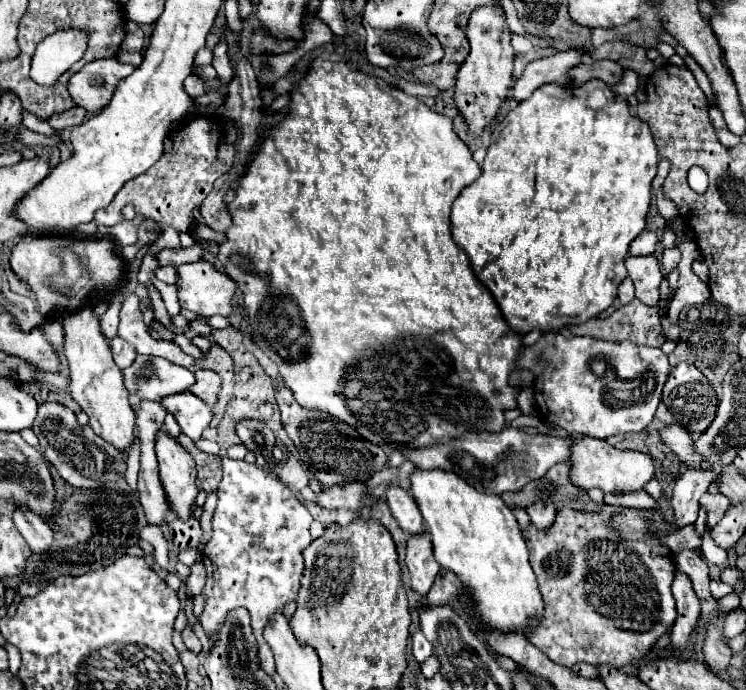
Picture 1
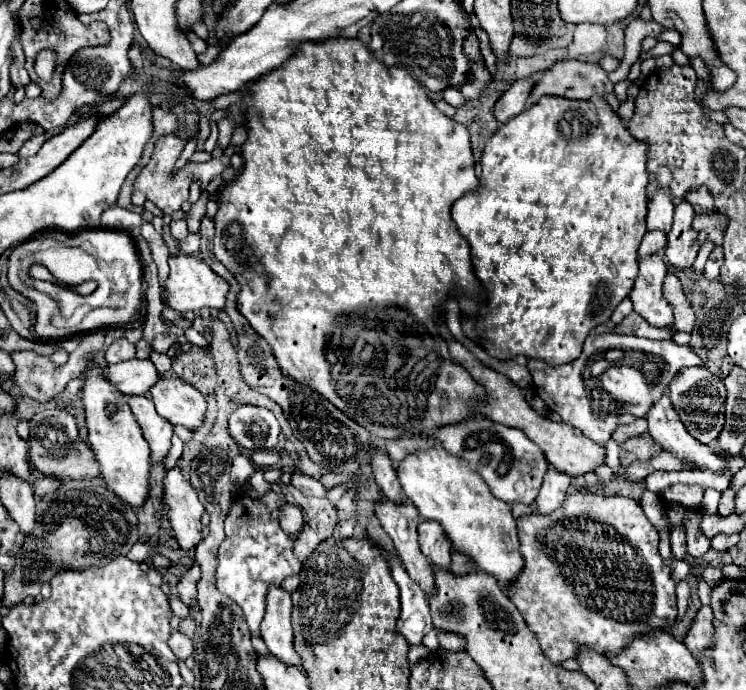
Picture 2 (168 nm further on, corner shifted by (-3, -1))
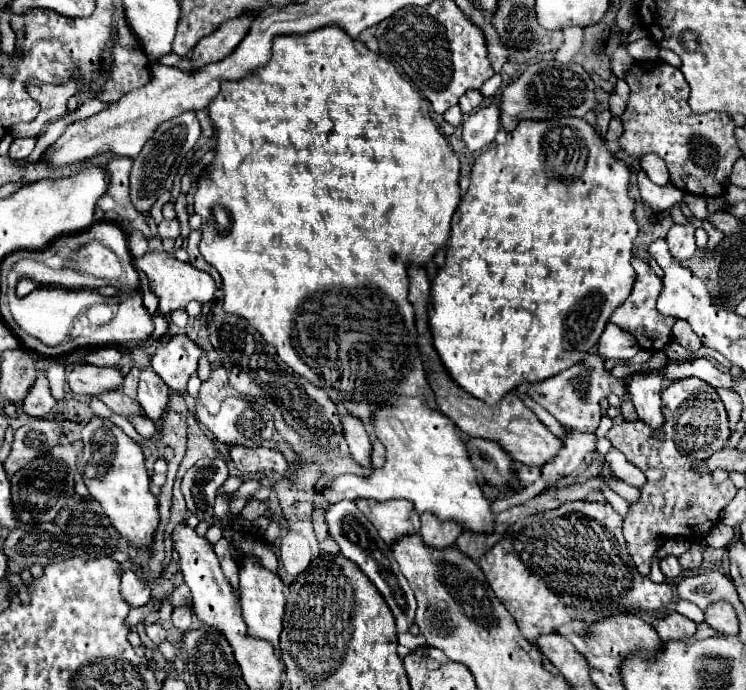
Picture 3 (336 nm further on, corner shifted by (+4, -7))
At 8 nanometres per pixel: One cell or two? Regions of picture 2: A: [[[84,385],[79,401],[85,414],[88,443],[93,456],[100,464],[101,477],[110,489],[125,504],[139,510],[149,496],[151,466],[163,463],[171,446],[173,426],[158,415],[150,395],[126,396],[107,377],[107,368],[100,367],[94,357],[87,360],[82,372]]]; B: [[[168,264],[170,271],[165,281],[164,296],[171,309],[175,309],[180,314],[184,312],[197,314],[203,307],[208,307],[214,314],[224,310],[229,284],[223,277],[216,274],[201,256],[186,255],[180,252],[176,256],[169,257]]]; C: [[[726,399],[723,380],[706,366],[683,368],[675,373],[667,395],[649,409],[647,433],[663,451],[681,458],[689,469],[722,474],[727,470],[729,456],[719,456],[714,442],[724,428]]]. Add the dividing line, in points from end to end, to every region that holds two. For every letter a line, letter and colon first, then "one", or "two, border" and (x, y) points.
A: two, border (127, 396), (128, 407), (149, 448), (148, 456), (151, 465)
B: one
C: two, border (667, 393), (683, 426), (698, 440), (713, 445)

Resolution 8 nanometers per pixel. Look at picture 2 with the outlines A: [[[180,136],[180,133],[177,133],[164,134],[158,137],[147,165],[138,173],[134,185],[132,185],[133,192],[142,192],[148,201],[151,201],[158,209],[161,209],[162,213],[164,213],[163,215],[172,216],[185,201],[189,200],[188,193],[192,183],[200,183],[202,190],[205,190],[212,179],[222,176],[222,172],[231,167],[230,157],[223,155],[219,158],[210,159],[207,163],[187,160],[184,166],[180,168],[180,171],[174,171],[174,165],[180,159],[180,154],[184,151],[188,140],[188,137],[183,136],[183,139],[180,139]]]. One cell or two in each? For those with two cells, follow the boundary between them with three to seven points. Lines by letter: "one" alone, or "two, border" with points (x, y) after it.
A: one

